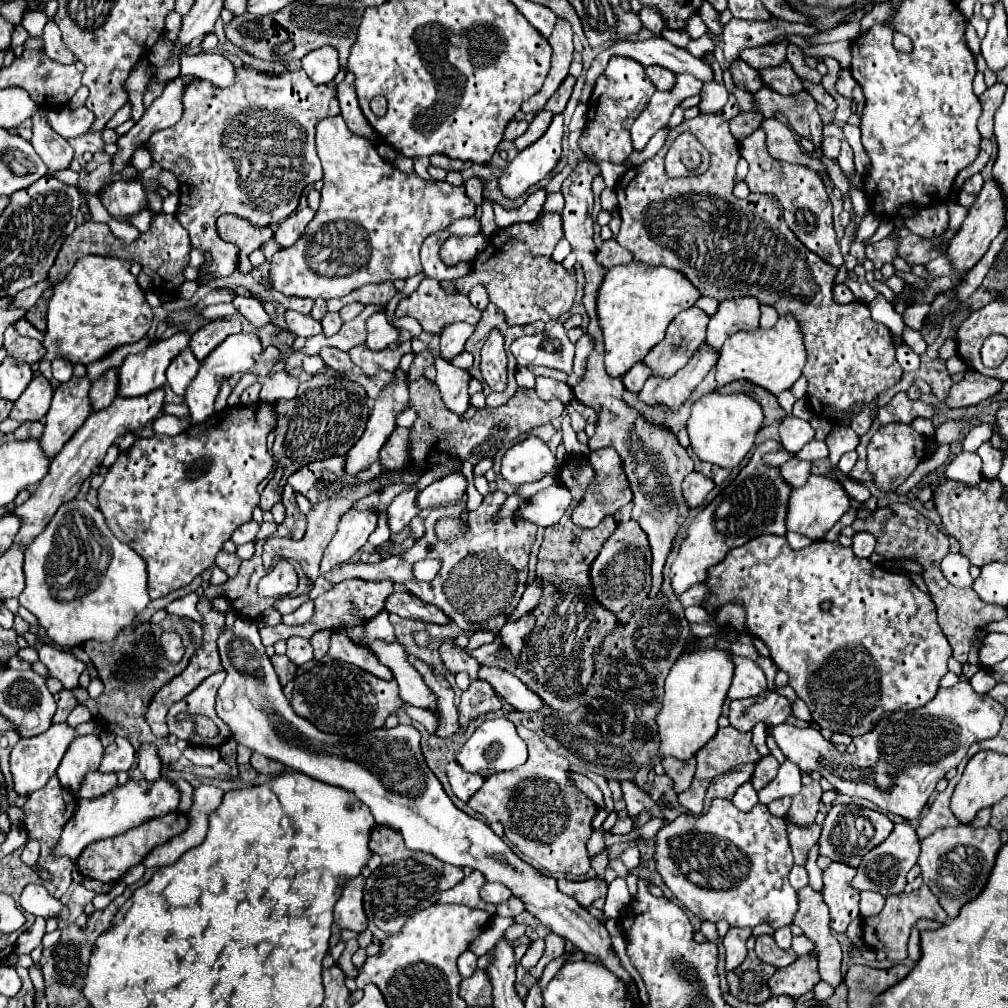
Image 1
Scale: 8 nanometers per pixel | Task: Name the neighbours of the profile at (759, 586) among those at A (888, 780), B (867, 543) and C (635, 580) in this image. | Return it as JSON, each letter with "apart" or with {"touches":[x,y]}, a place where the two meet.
{"A":{"touches":[907,710]},"B":{"touches":[856,555]},"C":"apart"}

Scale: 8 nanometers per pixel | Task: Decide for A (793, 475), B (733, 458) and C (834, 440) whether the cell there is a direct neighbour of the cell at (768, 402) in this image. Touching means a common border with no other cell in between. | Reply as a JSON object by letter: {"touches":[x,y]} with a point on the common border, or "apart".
{"A":"apart","B":{"touches":[747,395]},"C":"apart"}

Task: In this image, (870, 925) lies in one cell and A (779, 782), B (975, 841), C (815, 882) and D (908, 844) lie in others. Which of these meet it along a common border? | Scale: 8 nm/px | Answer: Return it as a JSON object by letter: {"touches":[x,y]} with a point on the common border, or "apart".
{"A":"apart","B":{"touches":[937,900]},"C":"apart","D":{"touches":[893,894]}}

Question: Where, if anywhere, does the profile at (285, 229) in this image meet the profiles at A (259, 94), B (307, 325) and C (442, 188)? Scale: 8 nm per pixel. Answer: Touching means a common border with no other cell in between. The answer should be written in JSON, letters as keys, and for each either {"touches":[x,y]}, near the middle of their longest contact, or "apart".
{"A":{"touches":[287,216]},"B":"apart","C":{"touches":[302,233]}}

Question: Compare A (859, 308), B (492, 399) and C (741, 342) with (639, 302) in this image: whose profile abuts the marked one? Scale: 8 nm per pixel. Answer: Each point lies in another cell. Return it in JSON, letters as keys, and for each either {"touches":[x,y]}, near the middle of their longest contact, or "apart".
{"A":{"touches":[671,269]},"B":"apart","C":"apart"}

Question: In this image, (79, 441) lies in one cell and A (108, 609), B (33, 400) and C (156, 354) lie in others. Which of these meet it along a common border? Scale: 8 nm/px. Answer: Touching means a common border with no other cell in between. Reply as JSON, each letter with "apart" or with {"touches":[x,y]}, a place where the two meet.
{"A":{"touches":[49,521]},"B":"apart","C":{"touches":[139,395]}}

